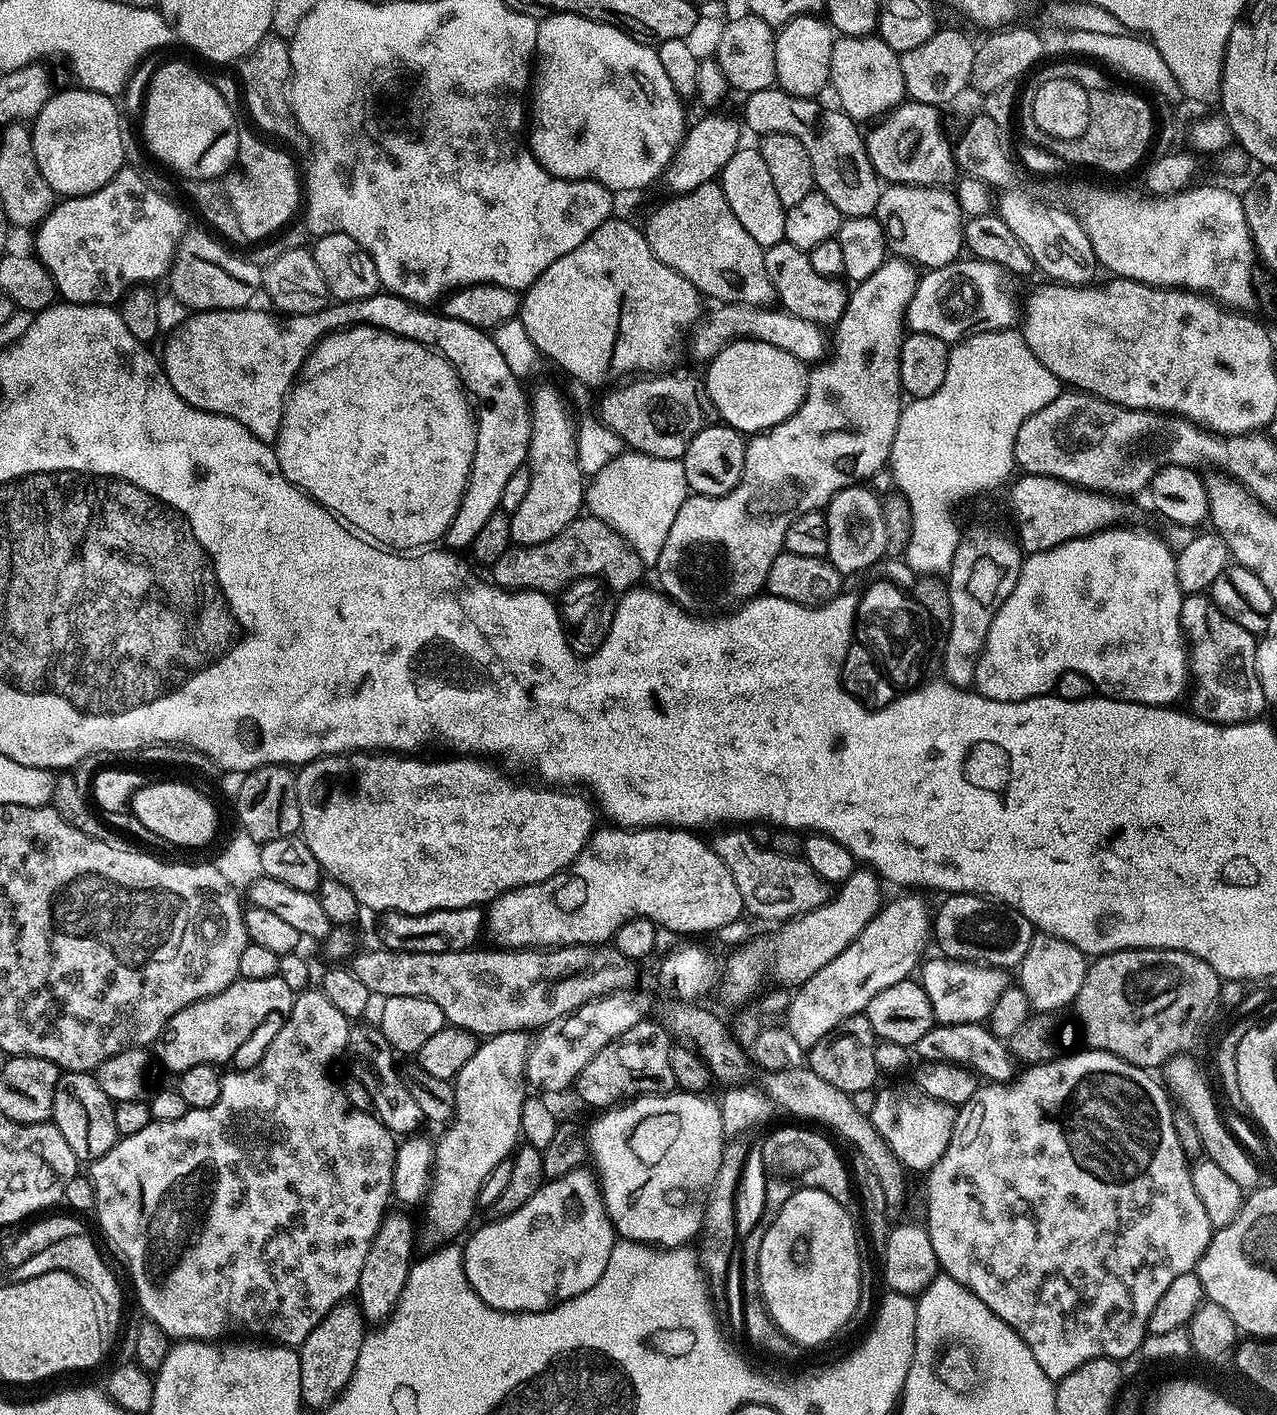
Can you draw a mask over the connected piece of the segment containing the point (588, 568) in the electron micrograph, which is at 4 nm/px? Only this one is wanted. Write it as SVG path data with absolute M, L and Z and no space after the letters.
M584 514L562 534L554 534L550 542L538 546L521 548L513 546L490 566L491 583L497 588L506 588L514 592L563 593L569 584L588 577L600 578L613 593L623 594L641 583L640 575L646 572L646 566L638 558L632 546L623 540L609 524L597 520L591 514Z

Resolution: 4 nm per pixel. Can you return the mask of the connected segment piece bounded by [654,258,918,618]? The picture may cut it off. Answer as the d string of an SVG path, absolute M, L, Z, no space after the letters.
M888 258L885 259L882 266L878 266L878 270L874 270L874 274L870 274L870 278L866 278L861 284L855 285L851 289L844 313L840 315L840 319L834 325L834 331L836 331L836 336L834 332L834 353L827 362L817 363L809 371L806 398L799 410L794 414L790 414L790 418L778 422L778 426L768 429L763 434L753 435L747 441L746 466L742 478L738 482L738 486L734 486L734 490L730 490L724 496L697 496L692 494L689 495L686 502L682 502L682 510L678 510L678 515L674 517L674 526L670 526L670 535L666 537L666 543L662 546L662 554L658 554L658 562L654 566L654 572L656 572L657 578L660 579L660 584L658 583L659 591L663 592L677 607L689 614L703 614L705 617L712 618L717 614L728 614L742 607L745 601L761 595L768 583L770 566L774 566L774 558L778 558L778 554L784 547L784 535L786 530L790 530L790 522L794 522L794 518L798 518L798 514L827 509L832 497L837 492L842 491L843 488L850 488L859 485L861 482L868 482L868 479L875 472L880 472L883 468L885 471L892 454L894 434L898 430L898 422L902 411L902 399L900 400L900 396L902 397L900 347L906 335L906 311L910 298L914 296L917 279L917 269L909 264L907 260Z

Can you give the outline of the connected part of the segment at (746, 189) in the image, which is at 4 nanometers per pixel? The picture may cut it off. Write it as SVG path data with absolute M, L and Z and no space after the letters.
M740 147L734 158L730 158L730 162L726 162L726 166L720 171L718 183L726 194L726 202L730 202L730 210L734 210L738 222L742 222L742 227L749 232L750 238L754 238L754 242L758 242L758 246L766 249L785 243L786 209L782 202L778 202L770 170L766 167L766 162L762 162L759 150L755 147Z

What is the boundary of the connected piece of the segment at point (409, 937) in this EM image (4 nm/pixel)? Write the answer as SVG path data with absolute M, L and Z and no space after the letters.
M483 907L451 908L422 914L405 912L383 913L380 936L383 947L396 952L464 952L477 943L480 931L486 928L486 912Z

